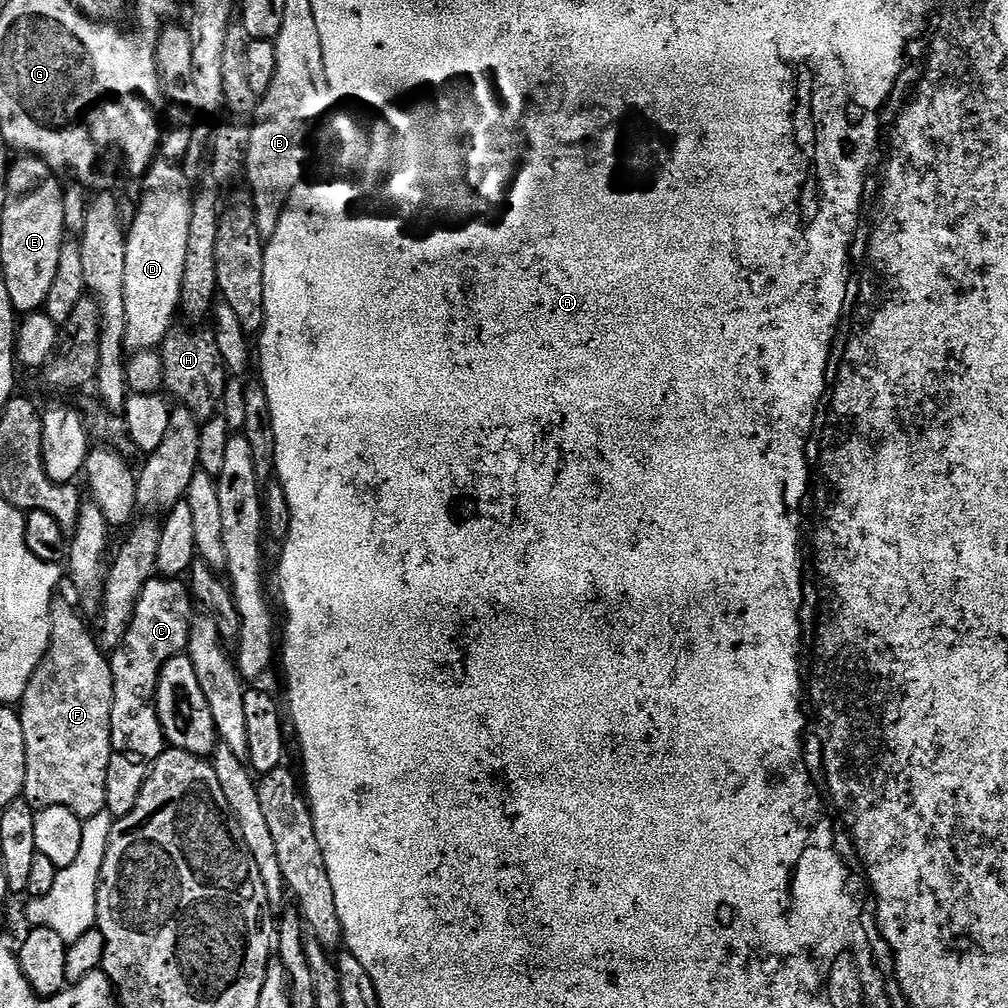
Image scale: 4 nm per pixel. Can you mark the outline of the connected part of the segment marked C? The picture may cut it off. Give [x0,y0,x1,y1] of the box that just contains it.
[106,579,194,818]

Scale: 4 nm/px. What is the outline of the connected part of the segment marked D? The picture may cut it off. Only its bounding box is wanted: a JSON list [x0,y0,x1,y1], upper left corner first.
[125,159,194,352]

